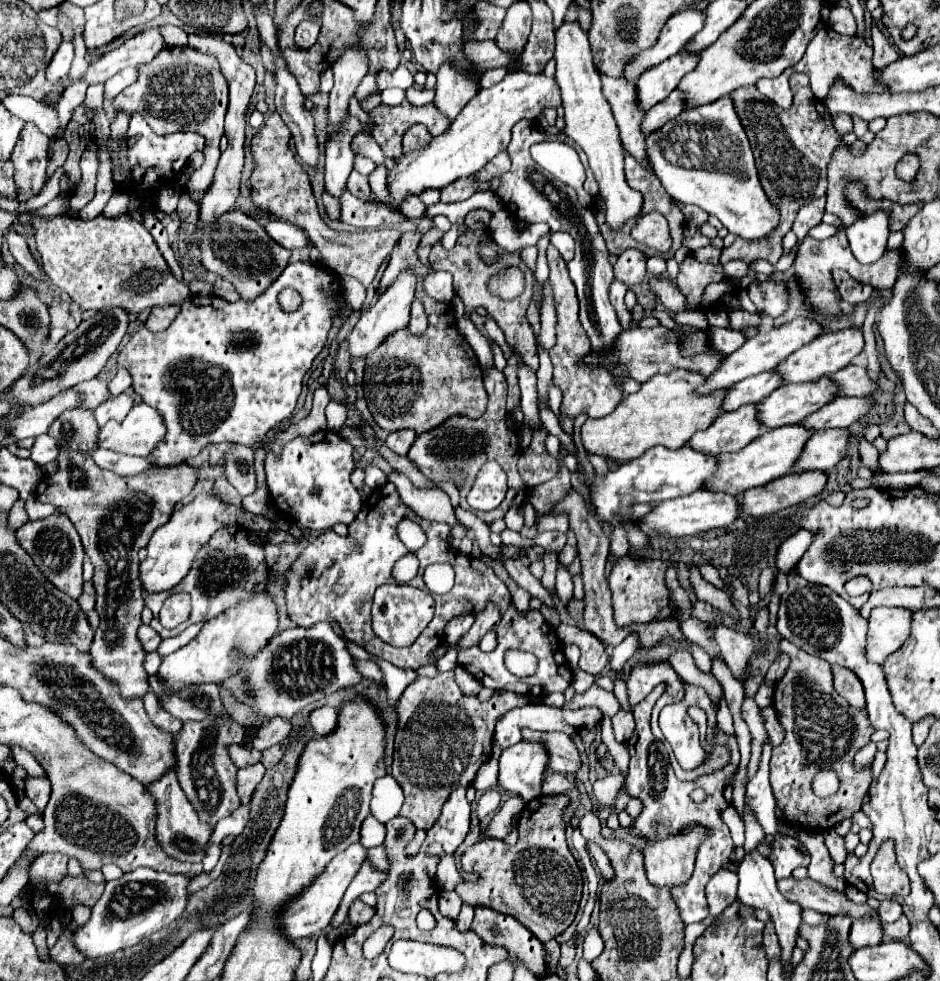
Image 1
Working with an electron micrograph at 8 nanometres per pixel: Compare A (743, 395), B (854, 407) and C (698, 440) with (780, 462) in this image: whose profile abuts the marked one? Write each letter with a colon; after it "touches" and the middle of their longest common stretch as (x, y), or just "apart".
A: apart
B: touches (805, 427)
C: touches (742, 447)

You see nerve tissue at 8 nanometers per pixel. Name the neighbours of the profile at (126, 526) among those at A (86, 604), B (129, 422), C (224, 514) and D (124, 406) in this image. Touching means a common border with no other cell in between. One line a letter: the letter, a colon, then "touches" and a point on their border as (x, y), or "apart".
A: touches (94, 593)
B: touches (96, 437)
C: touches (160, 527)
D: touches (95, 419)

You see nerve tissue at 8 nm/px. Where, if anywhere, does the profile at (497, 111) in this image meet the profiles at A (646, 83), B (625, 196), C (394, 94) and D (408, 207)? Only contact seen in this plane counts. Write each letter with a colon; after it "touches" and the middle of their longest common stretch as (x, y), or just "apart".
A: apart
B: touches (559, 90)
C: apart
D: touches (407, 198)

